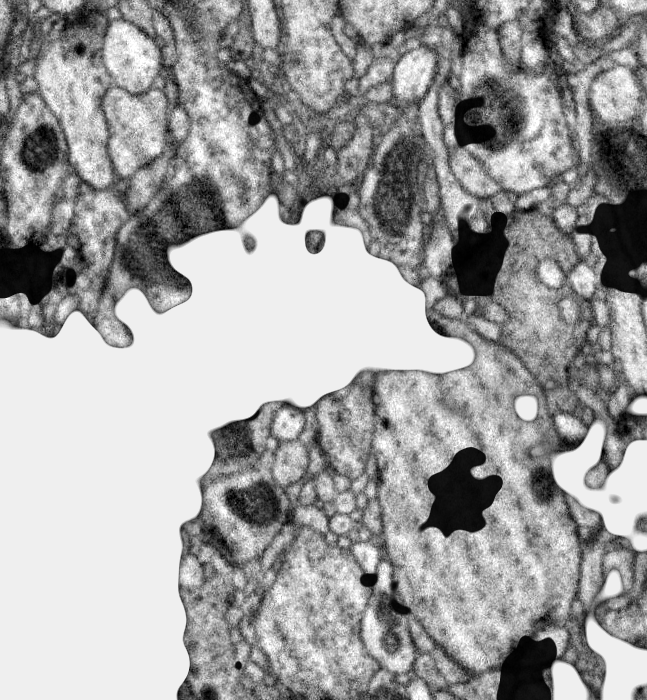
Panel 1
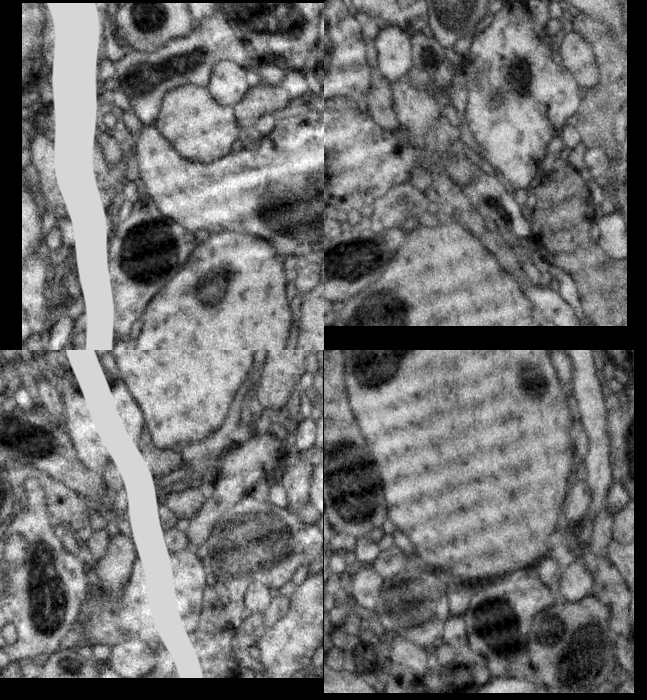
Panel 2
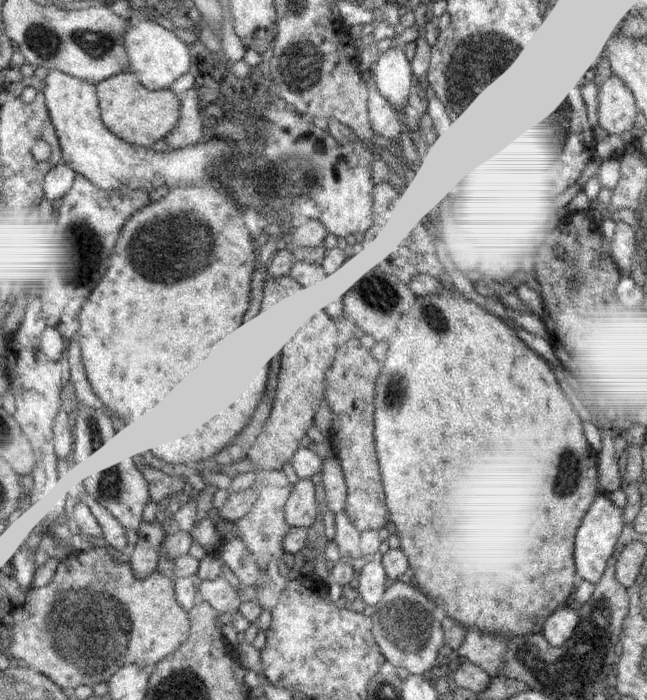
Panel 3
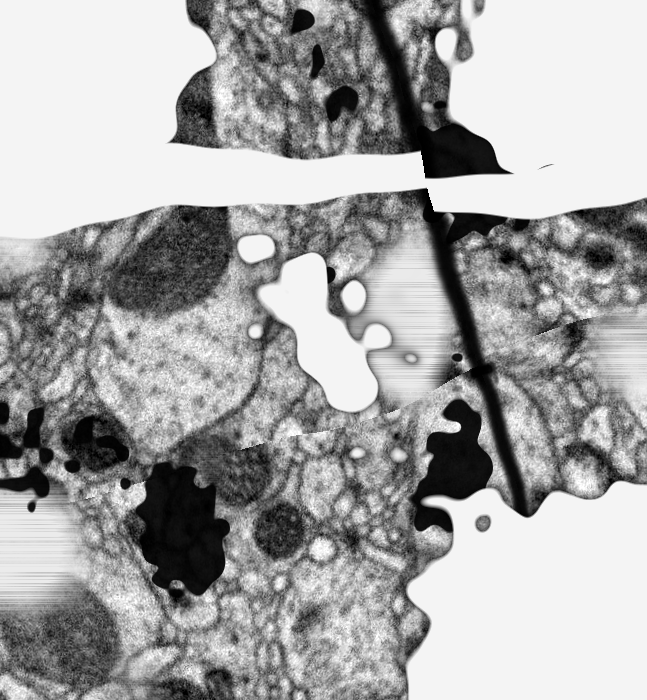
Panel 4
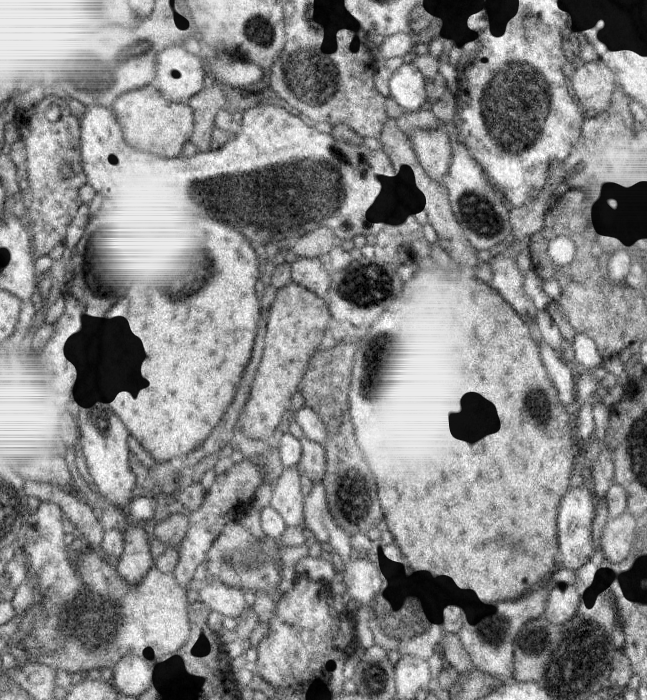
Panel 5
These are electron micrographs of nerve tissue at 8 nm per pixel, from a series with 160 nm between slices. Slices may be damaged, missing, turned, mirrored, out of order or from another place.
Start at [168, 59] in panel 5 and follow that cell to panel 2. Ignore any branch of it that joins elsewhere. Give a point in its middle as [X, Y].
[228, 83]

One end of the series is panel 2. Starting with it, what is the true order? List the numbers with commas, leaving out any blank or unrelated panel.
2, 5, 3, 1, 4

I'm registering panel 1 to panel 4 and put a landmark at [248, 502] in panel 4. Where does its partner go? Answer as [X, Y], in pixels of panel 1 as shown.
[224, 482]

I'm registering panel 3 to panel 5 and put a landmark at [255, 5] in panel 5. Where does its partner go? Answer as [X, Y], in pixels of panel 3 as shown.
[250, 0]

